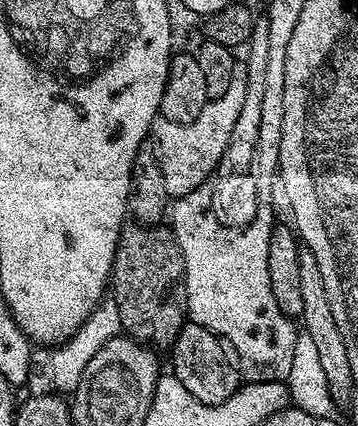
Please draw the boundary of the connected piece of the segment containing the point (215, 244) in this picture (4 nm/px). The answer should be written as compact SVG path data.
M203 216L199 222L178 222L172 232L179 246L186 248L182 254L184 271L185 313L189 321L200 324L218 335L231 351L234 350L254 366L249 377L259 382L281 383L287 379L293 358L296 339L294 326L277 302L273 294L270 273L270 242L251 224L245 229L230 229L222 226L215 218Z

